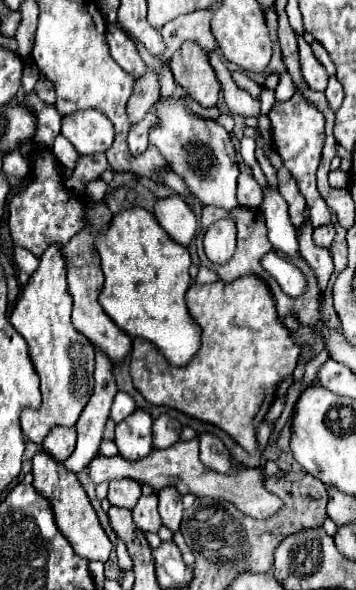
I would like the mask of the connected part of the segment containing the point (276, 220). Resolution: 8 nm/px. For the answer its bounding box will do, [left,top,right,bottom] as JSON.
[260,187,298,257]

